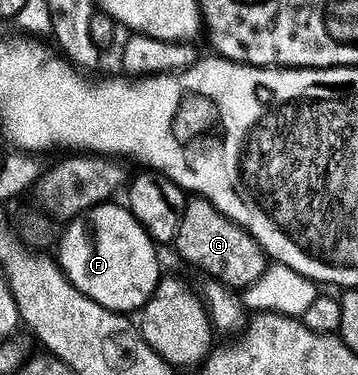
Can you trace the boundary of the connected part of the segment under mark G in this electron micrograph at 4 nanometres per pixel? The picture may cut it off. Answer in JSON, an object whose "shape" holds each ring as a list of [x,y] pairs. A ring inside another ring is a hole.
{"shape":[[[189,199],[182,214],[182,226],[178,226],[178,238],[174,251],[188,264],[201,268],[208,278],[220,281],[233,290],[245,290],[258,282],[270,267],[269,257],[258,241],[242,226],[235,224],[208,200]]]}

